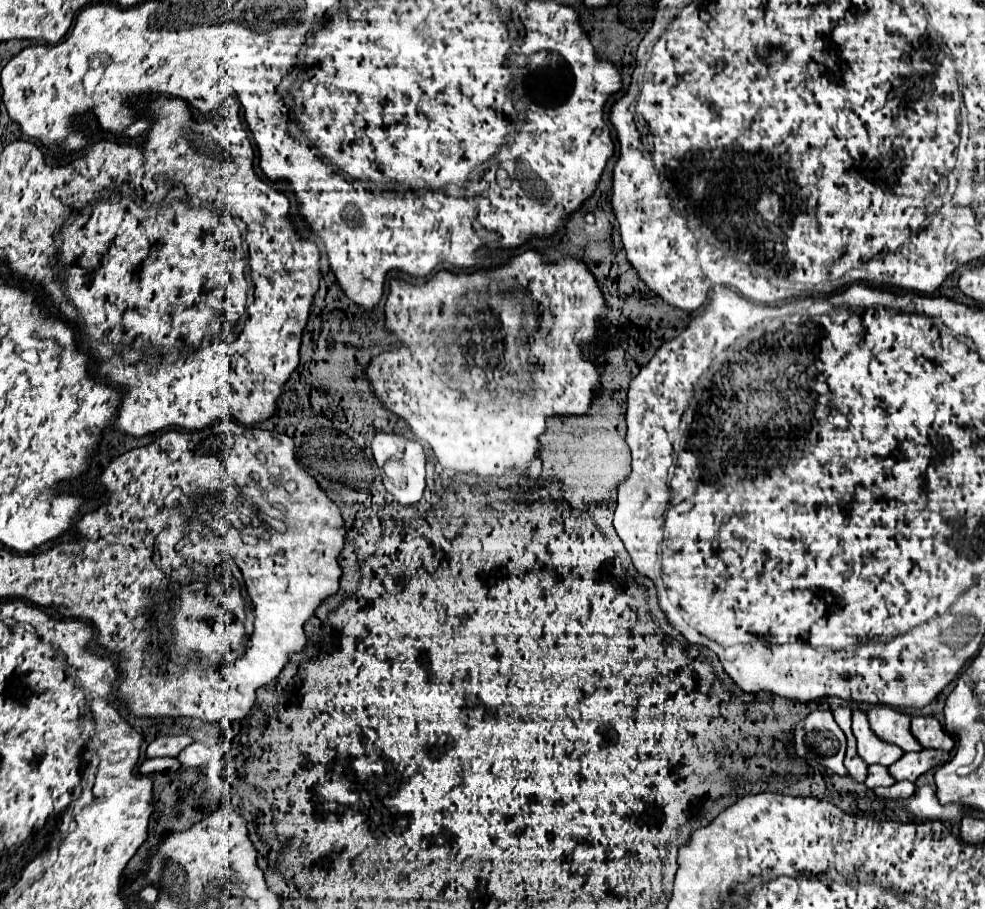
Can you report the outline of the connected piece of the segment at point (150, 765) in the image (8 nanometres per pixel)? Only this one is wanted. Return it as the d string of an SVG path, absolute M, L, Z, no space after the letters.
M148 758L142 766L140 772L142 774L154 774L154 772L166 772L166 770L178 770L180 762L178 758Z

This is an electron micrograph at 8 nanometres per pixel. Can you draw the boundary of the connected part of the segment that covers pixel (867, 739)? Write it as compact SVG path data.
M864 710L852 712L852 730L858 740L858 754L866 764L890 766L902 758L902 750L890 742L880 740L868 726L868 714Z

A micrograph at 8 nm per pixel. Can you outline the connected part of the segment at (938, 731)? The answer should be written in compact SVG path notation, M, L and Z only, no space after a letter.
M914 716L912 718L912 734L924 748L940 748L952 750L954 736L942 728L942 724L932 716Z

